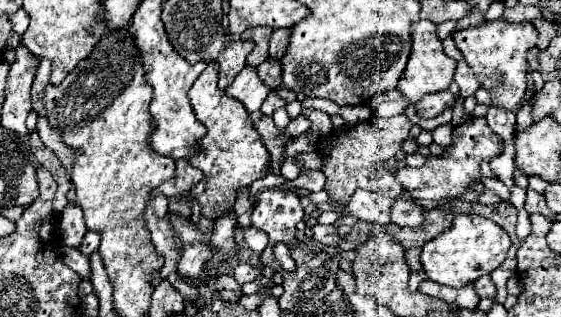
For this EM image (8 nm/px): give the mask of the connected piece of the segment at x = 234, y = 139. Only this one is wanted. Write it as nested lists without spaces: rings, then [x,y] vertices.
[[[208,62],[208,68],[196,78],[192,88],[188,90],[188,98],[192,102],[196,118],[206,126],[204,138],[196,142],[194,154],[188,158],[192,166],[202,170],[204,180],[198,182],[190,190],[190,198],[196,200],[202,208],[202,214],[208,218],[224,216],[232,210],[236,200],[236,190],[240,186],[250,186],[254,180],[266,174],[268,166],[268,150],[260,142],[258,132],[254,130],[250,116],[240,100],[230,98],[224,90],[218,88],[218,62]]]

